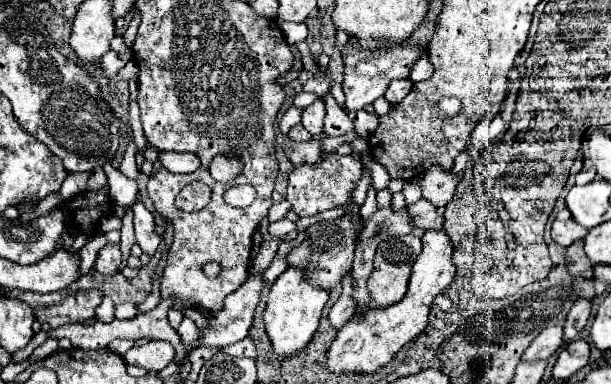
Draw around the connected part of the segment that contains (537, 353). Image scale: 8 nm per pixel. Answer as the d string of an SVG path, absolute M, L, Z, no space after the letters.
M546 327L536 339L534 343L526 349L526 353L522 355L522 361L532 361L532 359L548 359L550 355L554 355L564 339L562 339L564 331L562 327Z

